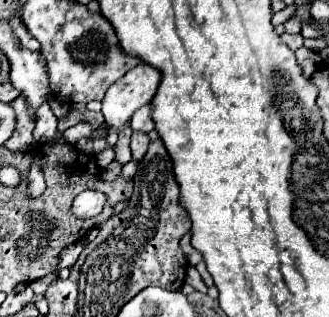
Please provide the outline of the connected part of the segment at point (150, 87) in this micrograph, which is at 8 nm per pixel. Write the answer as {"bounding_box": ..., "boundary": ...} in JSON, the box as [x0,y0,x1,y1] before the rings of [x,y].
{"bounding_box":[101,63,161,129],"boundary":[[[139,63],[137,67],[127,71],[125,77],[115,81],[107,89],[101,101],[105,123],[117,129],[125,127],[125,123],[129,123],[131,115],[139,107],[151,103],[159,81],[161,81],[161,75],[157,75],[157,69],[145,63]]]}

